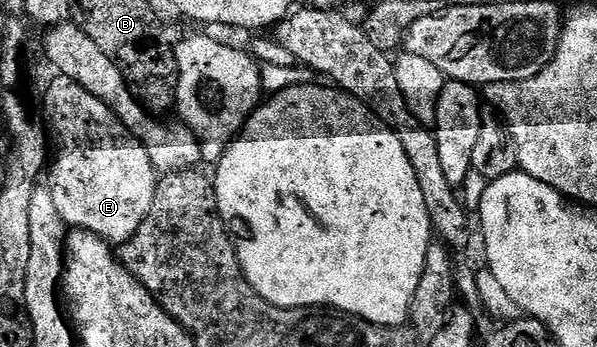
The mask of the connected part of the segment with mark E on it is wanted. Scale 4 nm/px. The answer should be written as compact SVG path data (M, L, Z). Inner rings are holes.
M60 74L54 75L49 89L43 92L43 108L47 113L48 123L57 131L57 157L52 157L51 167L47 172L47 187L51 198L55 198L55 207L70 229L90 232L101 240L108 240L110 245L125 244L137 236L143 218L151 210L159 173L153 167L147 150L135 137L129 135L119 122L115 113L99 98L95 98L83 86L71 78Z

